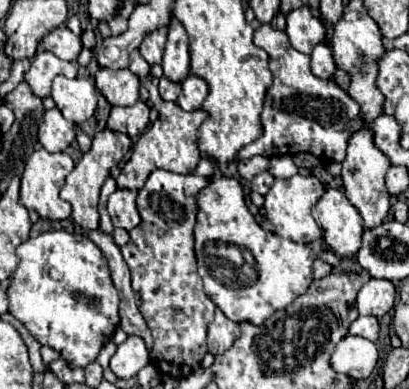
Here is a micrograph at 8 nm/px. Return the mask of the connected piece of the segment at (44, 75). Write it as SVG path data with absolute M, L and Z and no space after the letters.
M41 51L35 55L31 69L25 75L25 81L31 85L35 95L47 97L51 91L51 81L55 75L77 77L79 67L73 61L63 61L63 59L55 57L51 51Z

